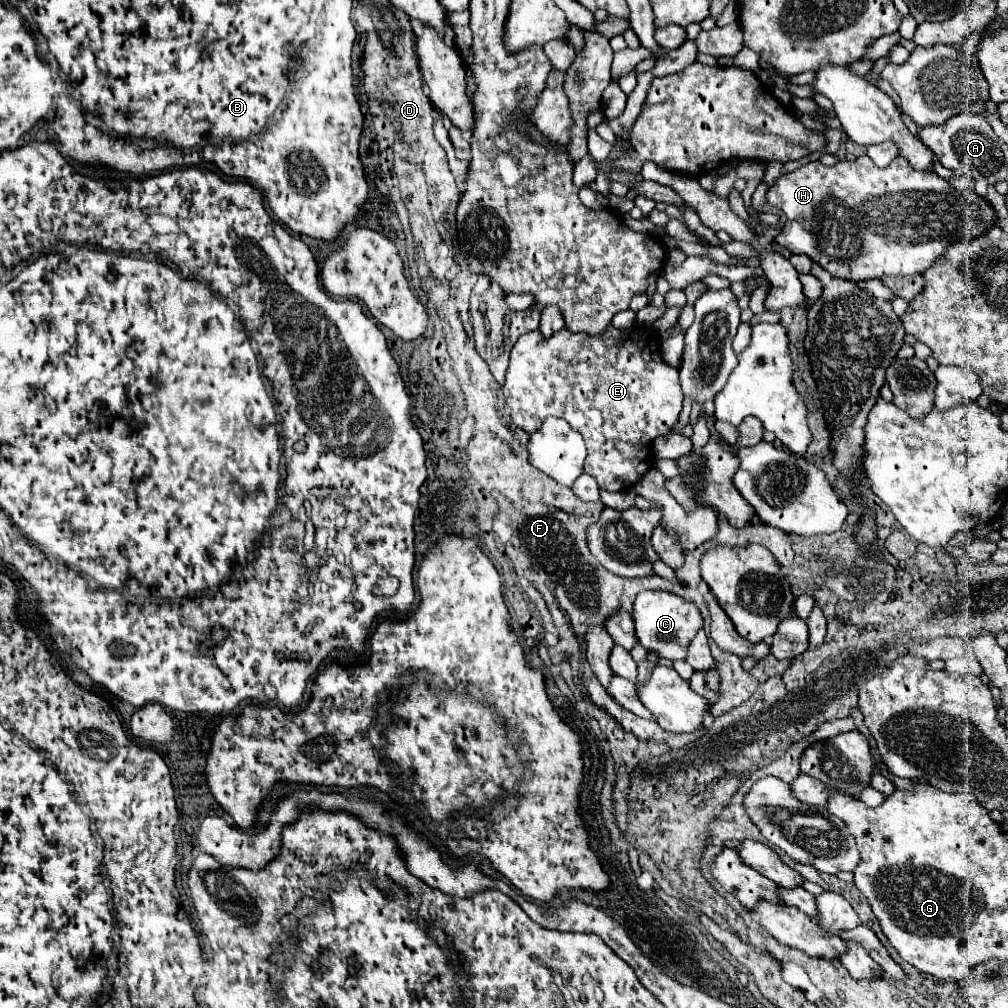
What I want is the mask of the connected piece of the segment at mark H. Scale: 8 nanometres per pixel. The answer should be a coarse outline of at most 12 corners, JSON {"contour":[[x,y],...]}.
{"contour":[[903,156],[809,162],[779,246],[853,282],[923,274],[997,222]]}

